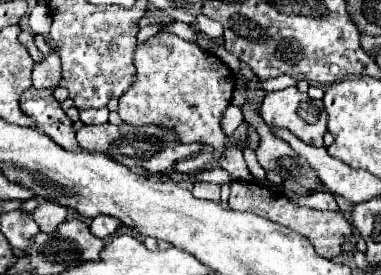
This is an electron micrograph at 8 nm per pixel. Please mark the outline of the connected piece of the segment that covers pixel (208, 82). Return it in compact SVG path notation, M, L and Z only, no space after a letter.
M160 31L144 45L136 47L134 67L134 81L118 99L118 113L124 123L156 123L174 129L182 143L200 141L216 147L218 151L226 147L228 139L220 129L220 119L232 101L234 73L216 55L180 39L174 33Z

